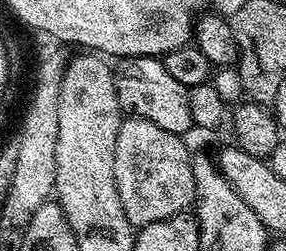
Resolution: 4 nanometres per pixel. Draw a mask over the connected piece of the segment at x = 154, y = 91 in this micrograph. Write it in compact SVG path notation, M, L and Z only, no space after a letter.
M126 56L116 61L113 77L117 97L126 113L147 118L147 122L155 122L155 126L163 126L163 130L171 130L171 134L180 137L193 128L191 110L187 107L189 90L167 71L164 59L155 56Z

